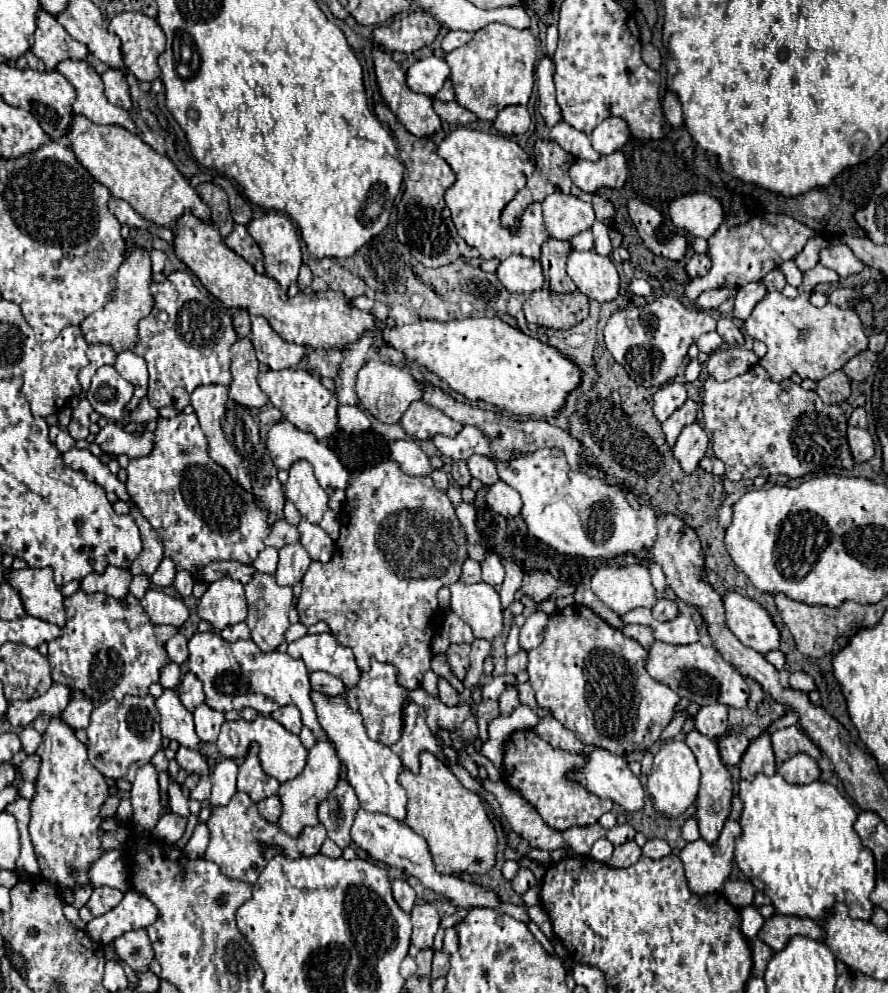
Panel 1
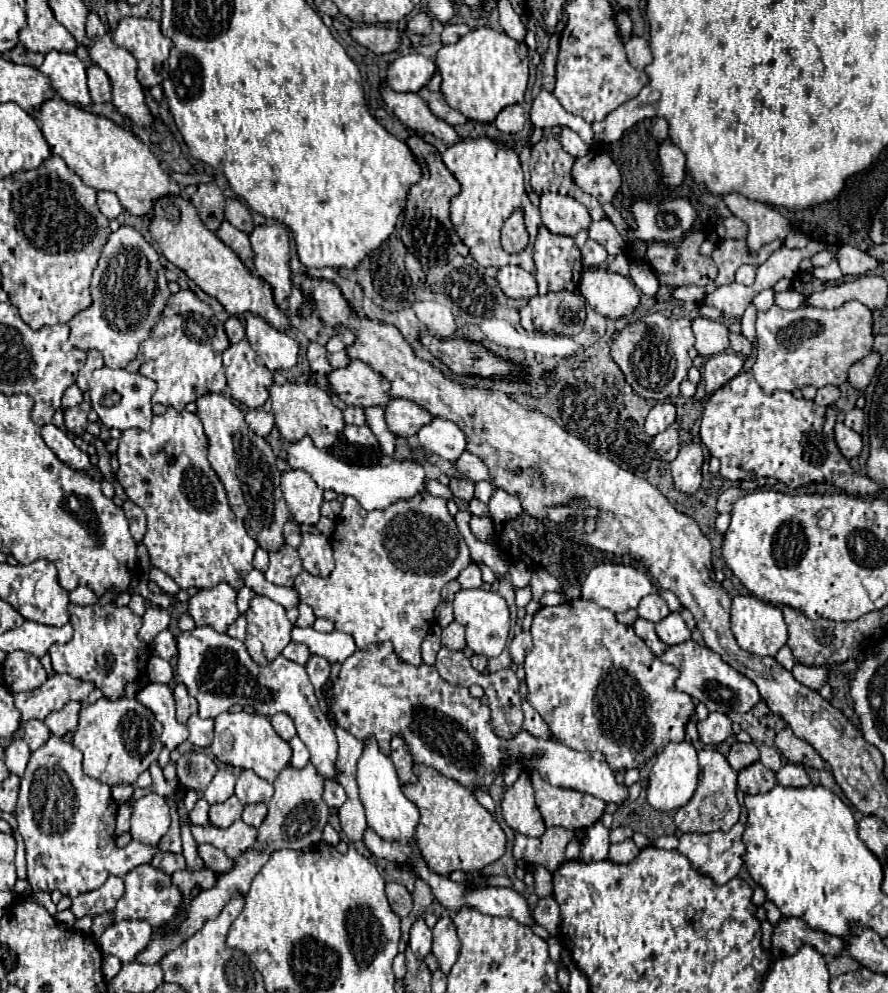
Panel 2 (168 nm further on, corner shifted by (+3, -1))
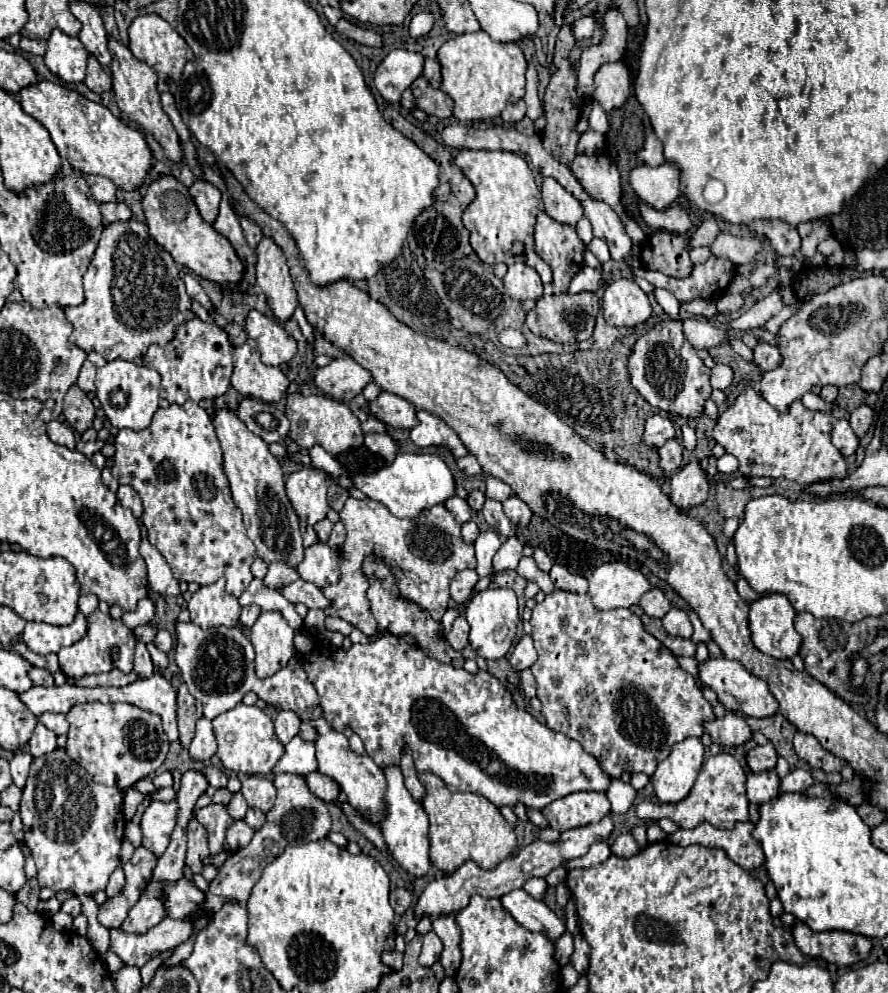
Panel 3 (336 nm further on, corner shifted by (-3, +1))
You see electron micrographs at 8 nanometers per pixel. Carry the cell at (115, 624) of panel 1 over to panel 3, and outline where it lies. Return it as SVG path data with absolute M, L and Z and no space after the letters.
M95 609L91 615L87 615L87 633L81 641L73 643L71 647L59 649L59 667L67 677L83 677L83 675L95 675L95 673L109 673L111 669L119 669L123 673L129 673L133 669L135 659L135 635L133 629L129 629L121 619L113 619L109 613L101 613Z

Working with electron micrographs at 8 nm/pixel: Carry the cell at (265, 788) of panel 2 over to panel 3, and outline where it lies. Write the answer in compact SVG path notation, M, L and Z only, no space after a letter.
M251 775L243 781L243 789L241 789L245 801L249 807L253 809L261 809L261 811L269 811L271 805L275 803L275 785L273 781L259 777L259 775Z

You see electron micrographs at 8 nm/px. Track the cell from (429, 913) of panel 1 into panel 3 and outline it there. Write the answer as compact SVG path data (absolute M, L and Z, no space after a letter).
M429 931L427 935L423 935L423 951L421 951L419 963L421 963L423 967L431 967L431 965L439 959L441 949L443 949L441 939L439 939L433 931Z

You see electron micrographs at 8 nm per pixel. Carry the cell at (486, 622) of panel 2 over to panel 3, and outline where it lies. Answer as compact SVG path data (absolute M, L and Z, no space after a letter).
M485 589L473 595L465 609L465 617L471 625L469 633L469 643L477 651L479 657L483 659L501 659L505 653L511 649L513 639L515 639L515 629L517 629L517 597L511 589Z

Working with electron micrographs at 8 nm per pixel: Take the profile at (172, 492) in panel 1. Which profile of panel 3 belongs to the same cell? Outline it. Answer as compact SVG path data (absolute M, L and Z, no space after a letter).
M195 401L157 409L147 429L121 429L115 437L115 449L115 467L111 473L119 485L131 485L141 495L141 519L147 527L149 541L165 557L175 579L185 583L195 581L199 585L211 585L223 577L227 581L227 593L239 597L243 589L253 581L251 563L255 561L257 553L253 541L245 533L239 507L231 499L229 483L223 475L221 445L205 409L201 409Z

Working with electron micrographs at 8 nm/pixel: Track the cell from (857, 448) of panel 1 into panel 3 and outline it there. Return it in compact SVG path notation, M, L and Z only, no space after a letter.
M839 419L831 431L833 437L833 445L843 453L843 457L849 457L857 451L859 447L859 437L855 435L855 431L851 429L847 419Z

